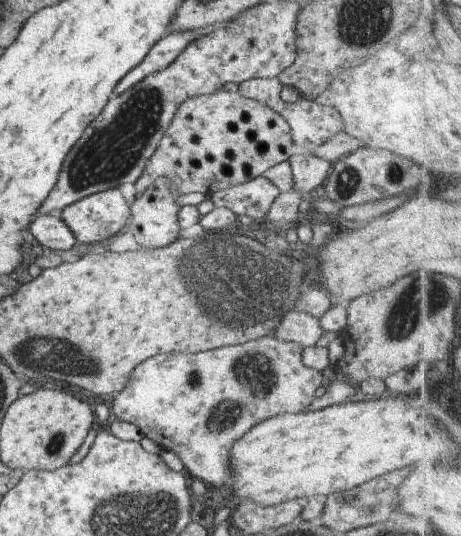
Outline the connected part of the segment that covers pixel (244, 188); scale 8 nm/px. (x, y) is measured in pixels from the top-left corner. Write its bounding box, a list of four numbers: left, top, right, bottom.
[210,176,279,221]

